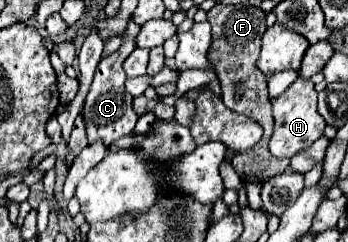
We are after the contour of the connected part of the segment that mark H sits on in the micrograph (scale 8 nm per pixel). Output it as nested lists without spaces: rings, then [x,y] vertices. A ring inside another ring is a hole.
[[[295,79],[287,91],[271,101],[273,103],[273,117],[275,117],[275,127],[273,127],[273,135],[269,141],[269,151],[271,155],[279,157],[279,159],[291,159],[297,153],[309,149],[321,135],[323,129],[327,127],[325,119],[321,117],[321,113],[317,111],[317,91],[311,79]]]

